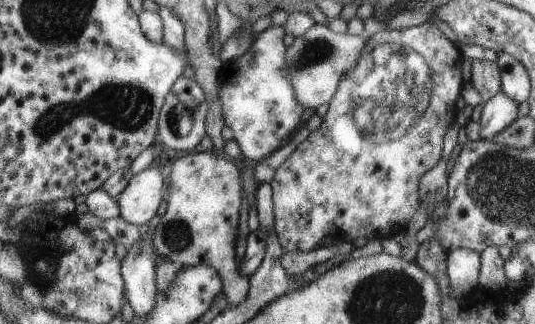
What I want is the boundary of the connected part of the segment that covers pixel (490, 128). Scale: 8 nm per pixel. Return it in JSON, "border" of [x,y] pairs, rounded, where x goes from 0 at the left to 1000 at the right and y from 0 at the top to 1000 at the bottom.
{"border":[[[935,281],[905,318],[897,358],[895,429],[916,432],[968,361],[966,318]]]}

